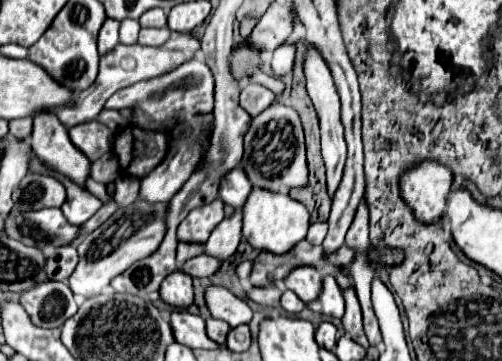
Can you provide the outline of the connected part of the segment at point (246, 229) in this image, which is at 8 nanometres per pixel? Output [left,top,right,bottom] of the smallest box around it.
[242,188,308,254]

